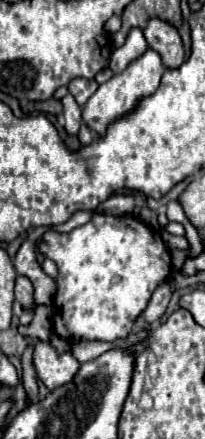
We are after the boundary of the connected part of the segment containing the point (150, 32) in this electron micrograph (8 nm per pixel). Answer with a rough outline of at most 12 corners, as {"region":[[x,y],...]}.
{"region":[[150,20],[144,30],[148,46],[166,68],[184,62],[180,34],[168,22]]}

